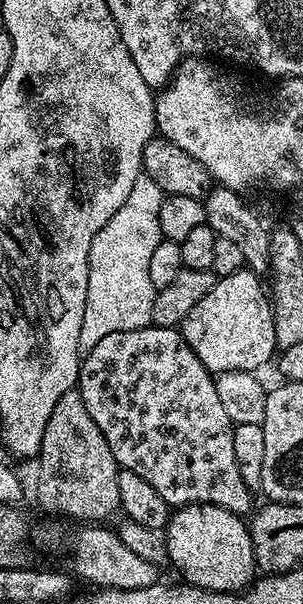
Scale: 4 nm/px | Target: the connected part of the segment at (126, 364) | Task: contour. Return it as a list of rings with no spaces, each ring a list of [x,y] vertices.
[[[150,326],[139,330],[123,330],[115,334],[107,334],[107,338],[95,342],[93,349],[84,353],[81,361],[81,374],[77,378],[77,388],[87,406],[87,414],[91,414],[91,418],[95,418],[95,426],[99,426],[103,438],[107,438],[107,446],[111,446],[111,454],[116,458],[118,465],[124,471],[139,474],[139,478],[144,478],[149,485],[155,486],[155,490],[159,490],[159,498],[163,498],[163,502],[167,502],[171,506],[214,504],[223,506],[242,518],[248,517],[254,511],[254,493],[243,482],[243,478],[239,478],[239,466],[235,462],[235,445],[233,443],[234,424],[231,422],[231,418],[227,418],[227,413],[219,399],[214,373],[207,371],[203,362],[199,362],[195,350],[191,350],[191,346],[187,346],[184,336],[177,328]]]

